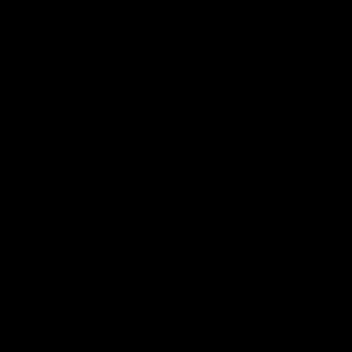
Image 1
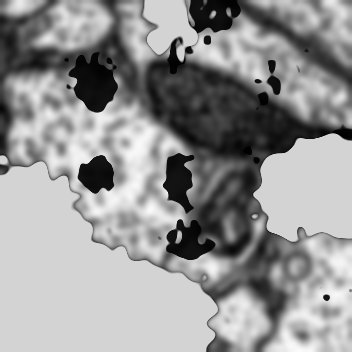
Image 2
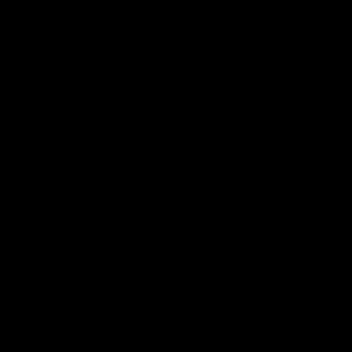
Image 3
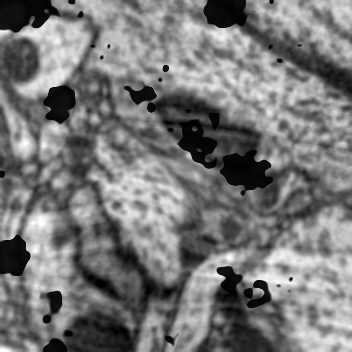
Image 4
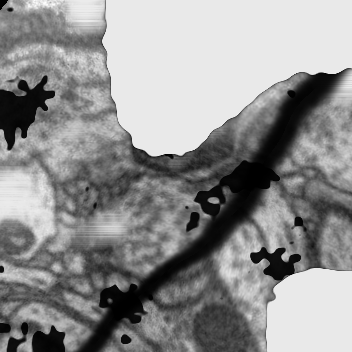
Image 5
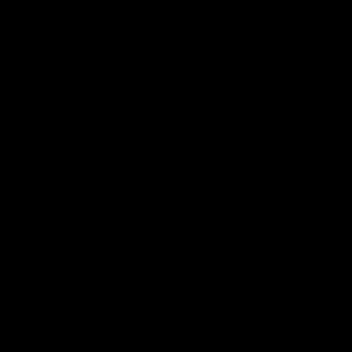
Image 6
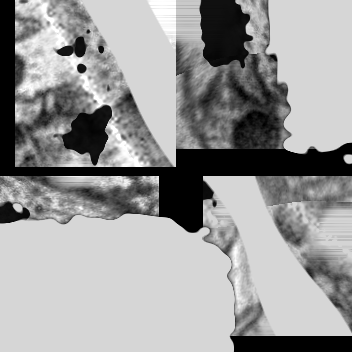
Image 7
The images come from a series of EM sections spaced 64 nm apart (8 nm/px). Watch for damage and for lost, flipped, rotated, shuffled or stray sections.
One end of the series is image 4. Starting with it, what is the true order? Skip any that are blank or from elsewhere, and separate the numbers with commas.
4, 5, 7, 2

